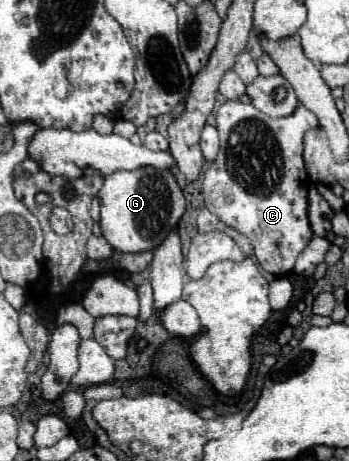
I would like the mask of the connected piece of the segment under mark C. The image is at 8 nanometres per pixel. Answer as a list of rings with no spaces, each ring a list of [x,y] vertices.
[[[227,101],[217,111],[217,131],[221,139],[221,149],[203,177],[205,207],[213,215],[217,215],[225,225],[249,237],[259,265],[277,277],[285,277],[293,269],[297,255],[307,247],[313,237],[307,217],[309,177],[303,163],[303,137],[309,129],[315,127],[317,117],[301,103],[297,105],[297,111],[293,115],[281,119],[271,119],[263,111],[255,109],[251,103],[241,101]]]

